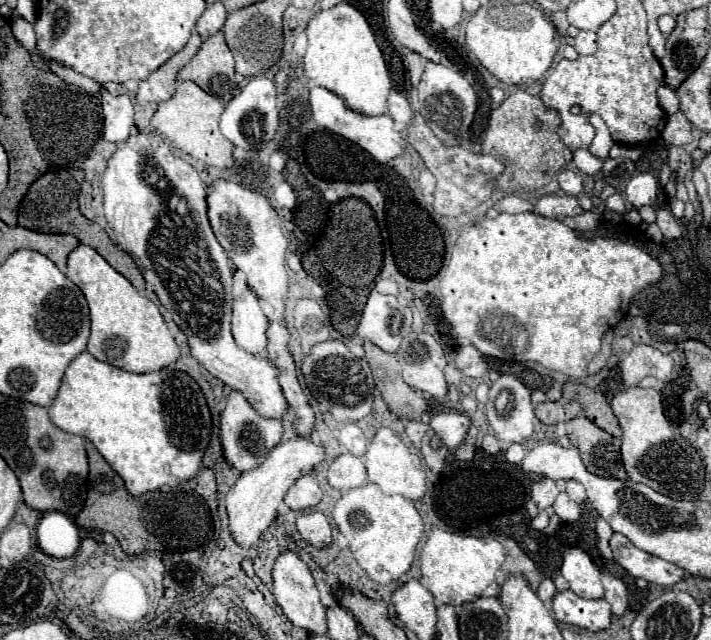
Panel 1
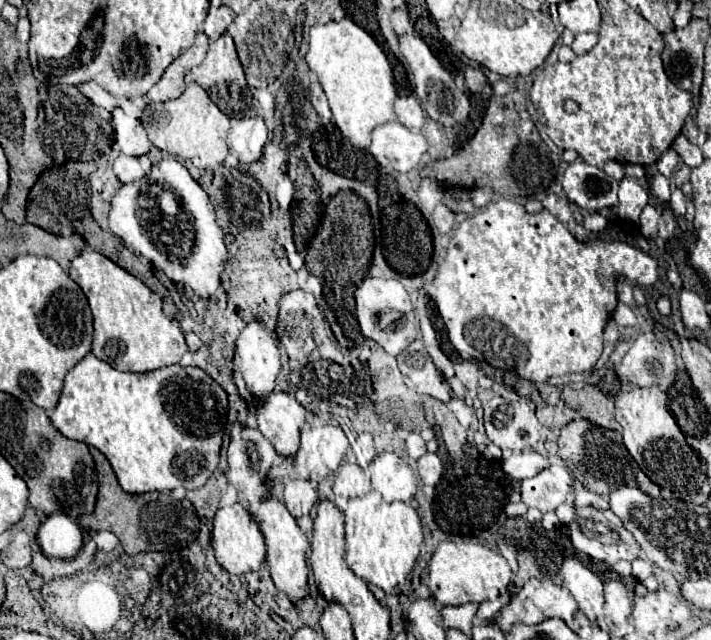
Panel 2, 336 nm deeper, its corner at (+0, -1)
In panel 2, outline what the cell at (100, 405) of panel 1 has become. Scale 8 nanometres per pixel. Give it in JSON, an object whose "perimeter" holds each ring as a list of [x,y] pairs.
{"perimeter":[[[93,353],[85,355],[65,377],[65,387],[61,391],[61,399],[57,403],[57,407],[49,413],[51,423],[67,437],[67,439],[75,439],[75,441],[83,441],[87,445],[97,447],[111,463],[119,485],[133,495],[141,495],[141,493],[151,493],[151,491],[173,491],[177,487],[185,487],[185,489],[197,489],[203,487],[205,481],[213,475],[213,471],[219,465],[219,449],[223,443],[223,433],[225,433],[225,423],[227,423],[227,393],[213,381],[211,385],[211,377],[201,371],[199,367],[181,367],[181,365],[171,365],[171,367],[163,367],[163,369],[155,369],[149,373],[121,373],[117,369],[113,369],[111,365],[107,365],[105,361],[97,359]]]}

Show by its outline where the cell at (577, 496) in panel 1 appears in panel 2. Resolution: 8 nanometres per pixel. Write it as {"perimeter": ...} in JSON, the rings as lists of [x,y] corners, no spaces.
{"perimeter":[[[551,465],[531,479],[521,481],[521,499],[527,507],[555,511],[573,489],[573,475],[565,465]]]}

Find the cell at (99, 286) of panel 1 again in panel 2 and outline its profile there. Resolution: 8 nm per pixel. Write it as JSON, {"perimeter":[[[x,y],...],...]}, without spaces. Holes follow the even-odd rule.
{"perimeter":[[[85,247],[71,263],[71,279],[83,289],[89,307],[93,311],[95,335],[91,353],[109,363],[117,371],[155,371],[181,361],[187,351],[183,331],[177,321],[165,317],[161,311],[161,299],[143,281],[115,265],[105,255]],[[113,341],[123,341],[125,347],[113,347]]]}

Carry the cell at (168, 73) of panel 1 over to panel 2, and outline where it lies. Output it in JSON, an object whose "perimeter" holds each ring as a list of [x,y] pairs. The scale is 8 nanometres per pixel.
{"perimeter":[[[193,49],[189,53],[185,53],[183,57],[179,57],[177,61],[173,61],[163,77],[151,87],[151,91],[147,93],[149,101],[171,101],[175,97],[179,97],[183,91],[185,91],[185,81],[183,81],[183,75],[187,71],[187,65],[195,65],[199,59],[199,51],[201,49]]]}

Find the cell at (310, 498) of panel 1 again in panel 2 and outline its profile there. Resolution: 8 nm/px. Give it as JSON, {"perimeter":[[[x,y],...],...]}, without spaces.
{"perimeter":[[[291,479],[285,483],[285,507],[291,511],[293,517],[301,517],[313,511],[313,507],[317,505],[319,495],[317,489],[309,483],[309,481],[299,481],[299,479]]]}

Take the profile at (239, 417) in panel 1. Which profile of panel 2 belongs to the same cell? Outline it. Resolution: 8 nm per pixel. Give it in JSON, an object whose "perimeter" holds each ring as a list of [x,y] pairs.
{"perimeter":[[[233,423],[229,437],[231,437],[231,443],[227,447],[227,463],[229,463],[227,479],[237,489],[239,503],[255,515],[255,519],[265,535],[267,565],[269,565],[271,579],[273,579],[275,587],[283,595],[287,595],[293,603],[297,603],[309,595],[309,585],[307,585],[309,569],[307,569],[307,561],[305,561],[309,541],[301,533],[299,525],[295,523],[295,517],[287,511],[287,507],[275,499],[269,499],[269,489],[263,479],[279,455],[275,453],[273,445],[263,437],[263,433],[259,433],[259,429],[249,429],[241,423]]]}

